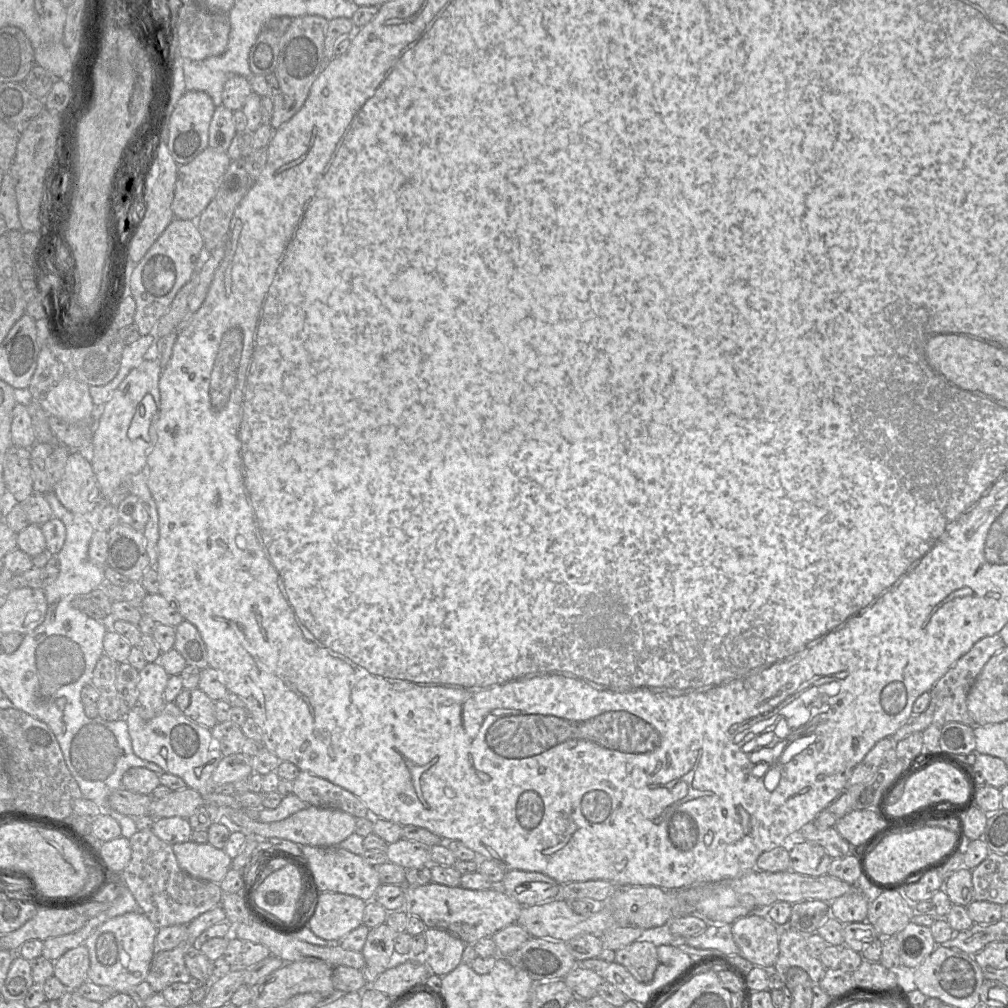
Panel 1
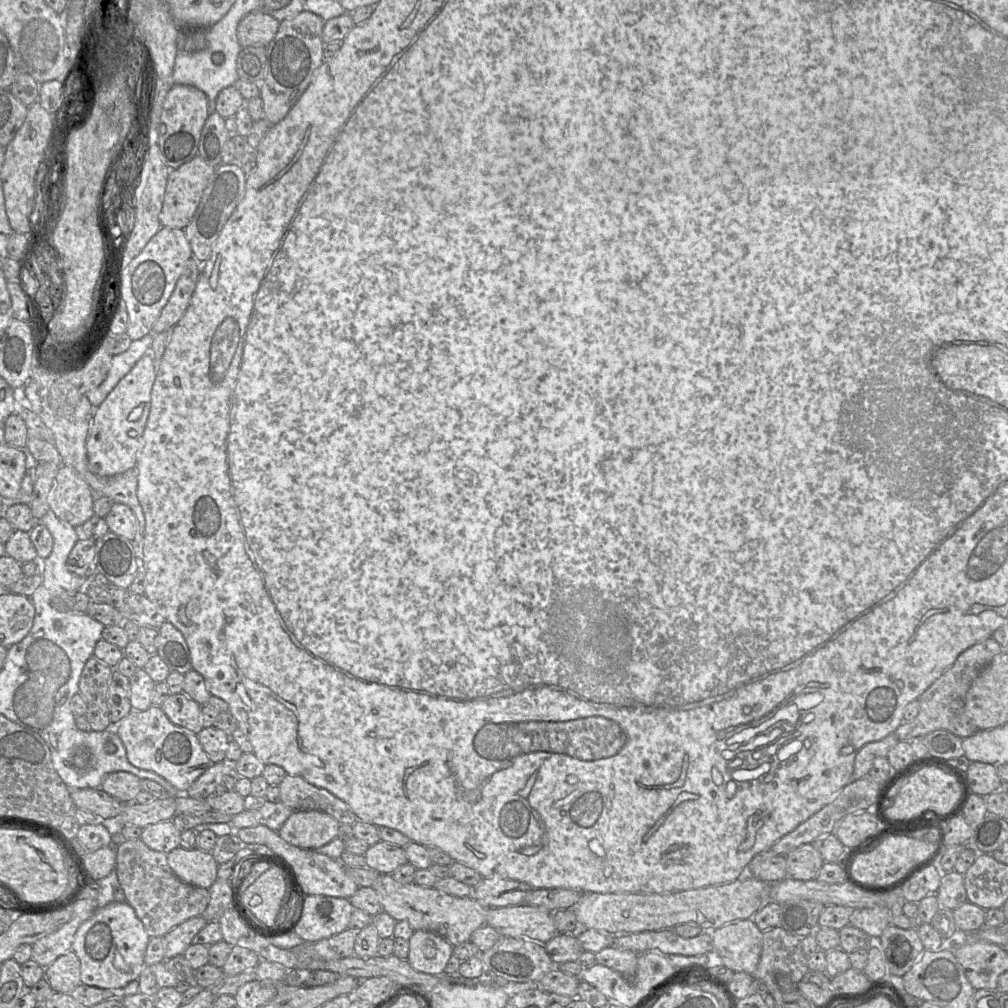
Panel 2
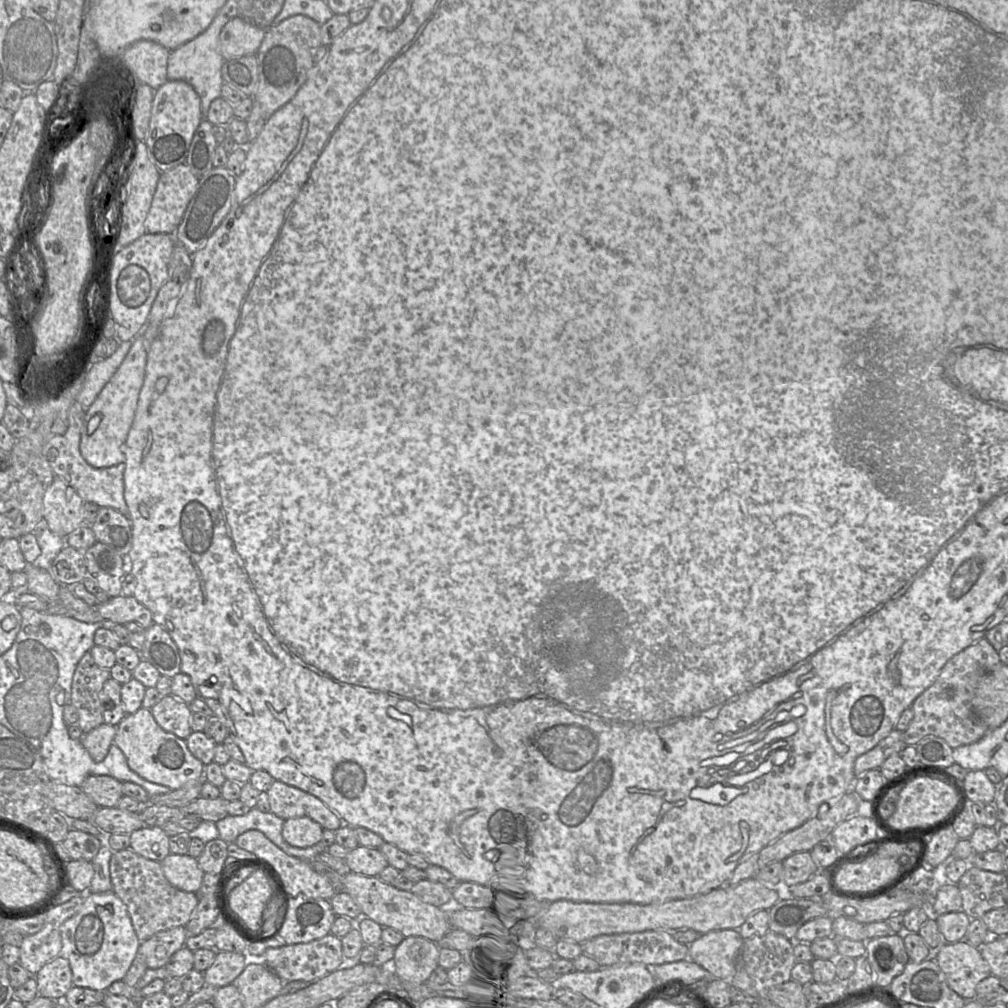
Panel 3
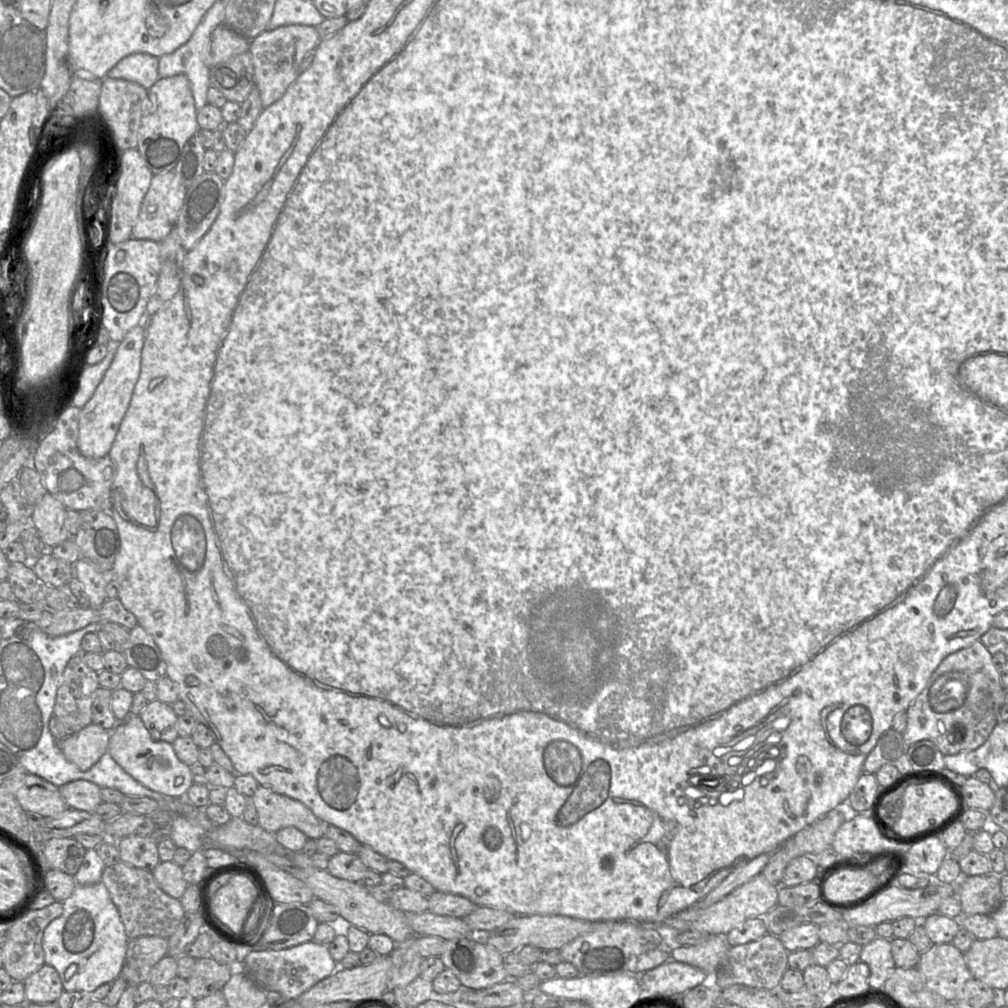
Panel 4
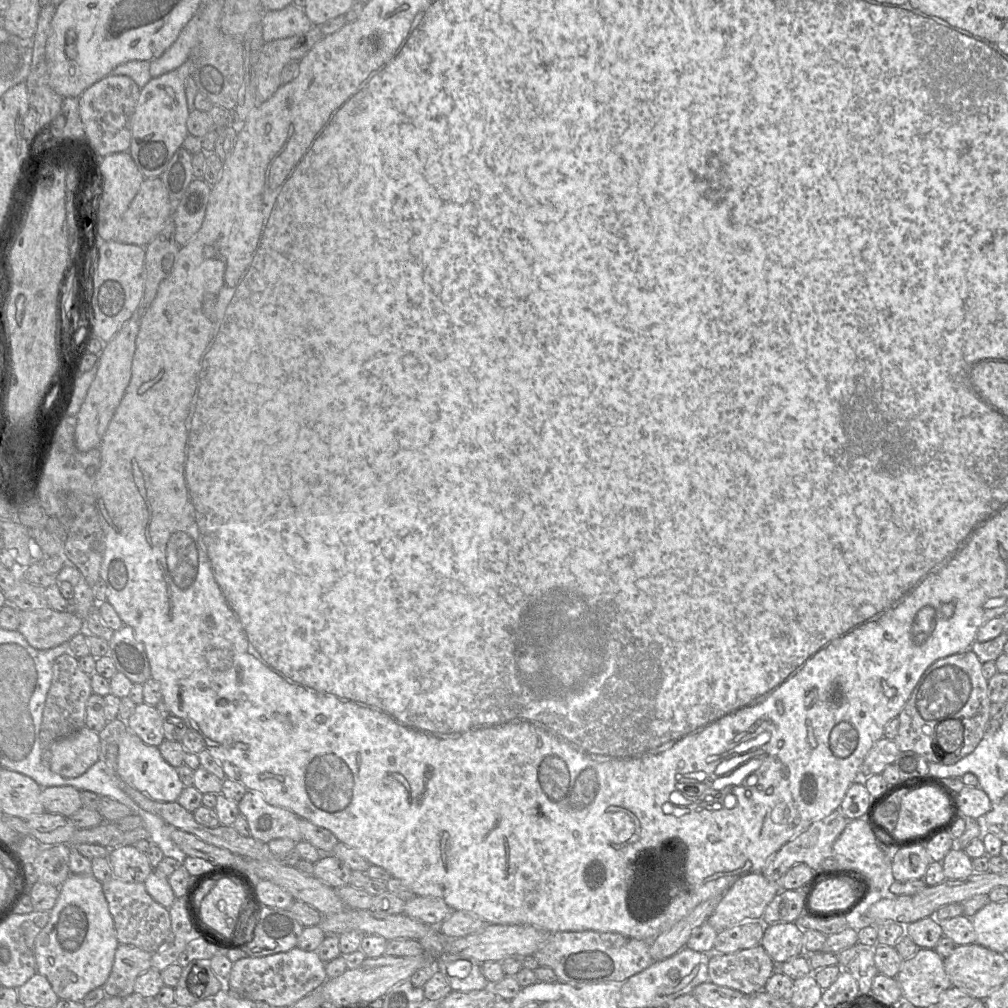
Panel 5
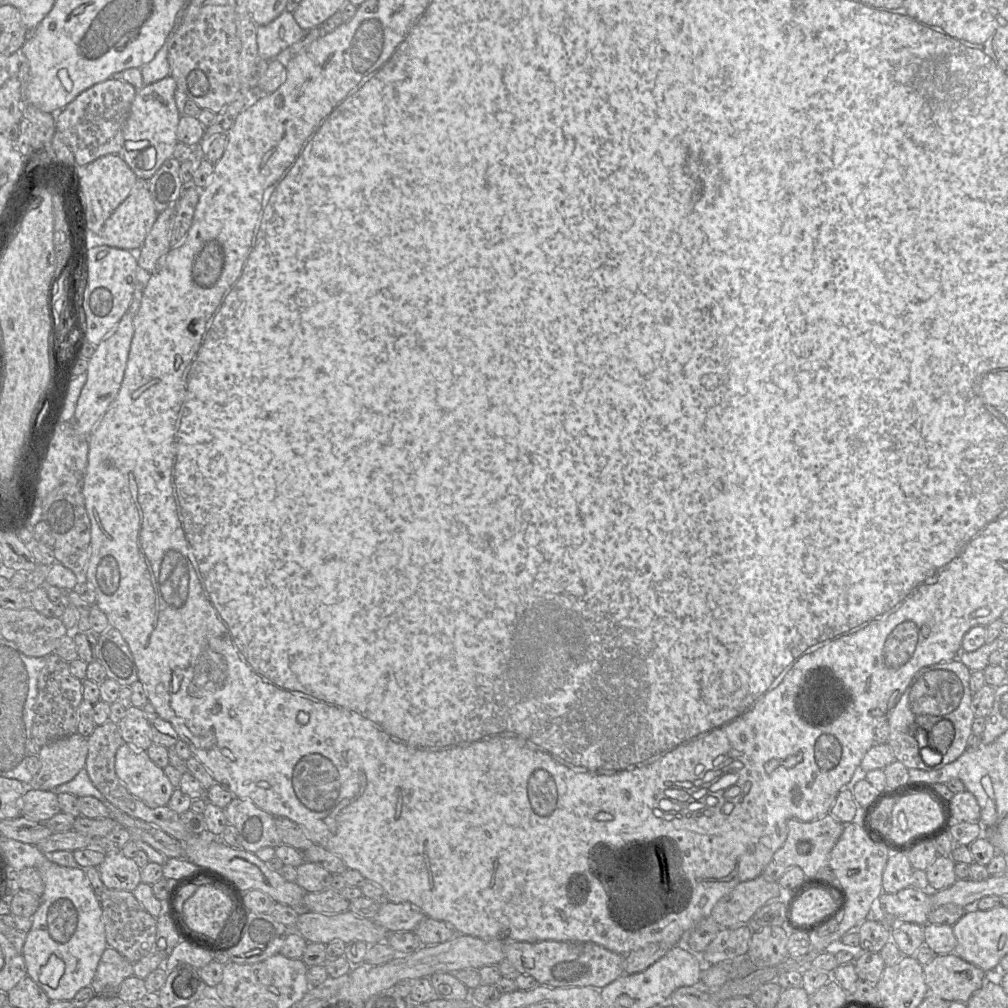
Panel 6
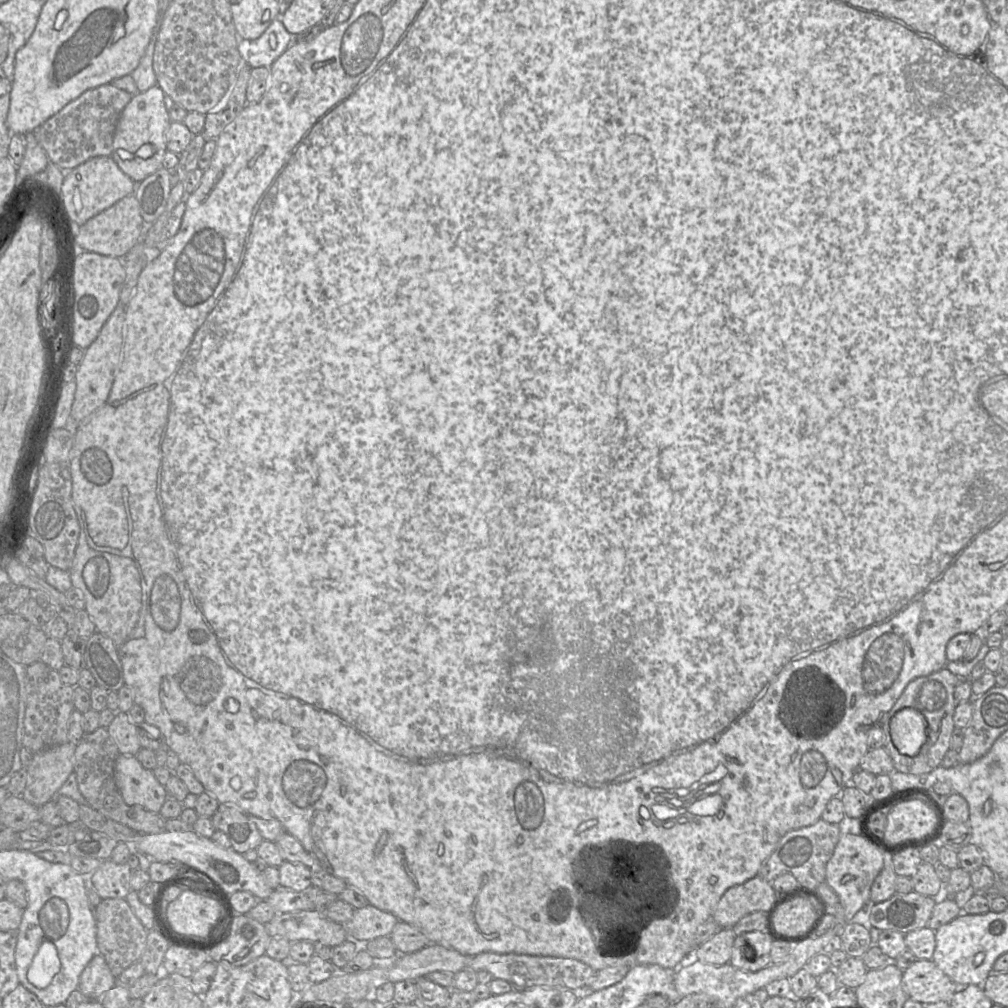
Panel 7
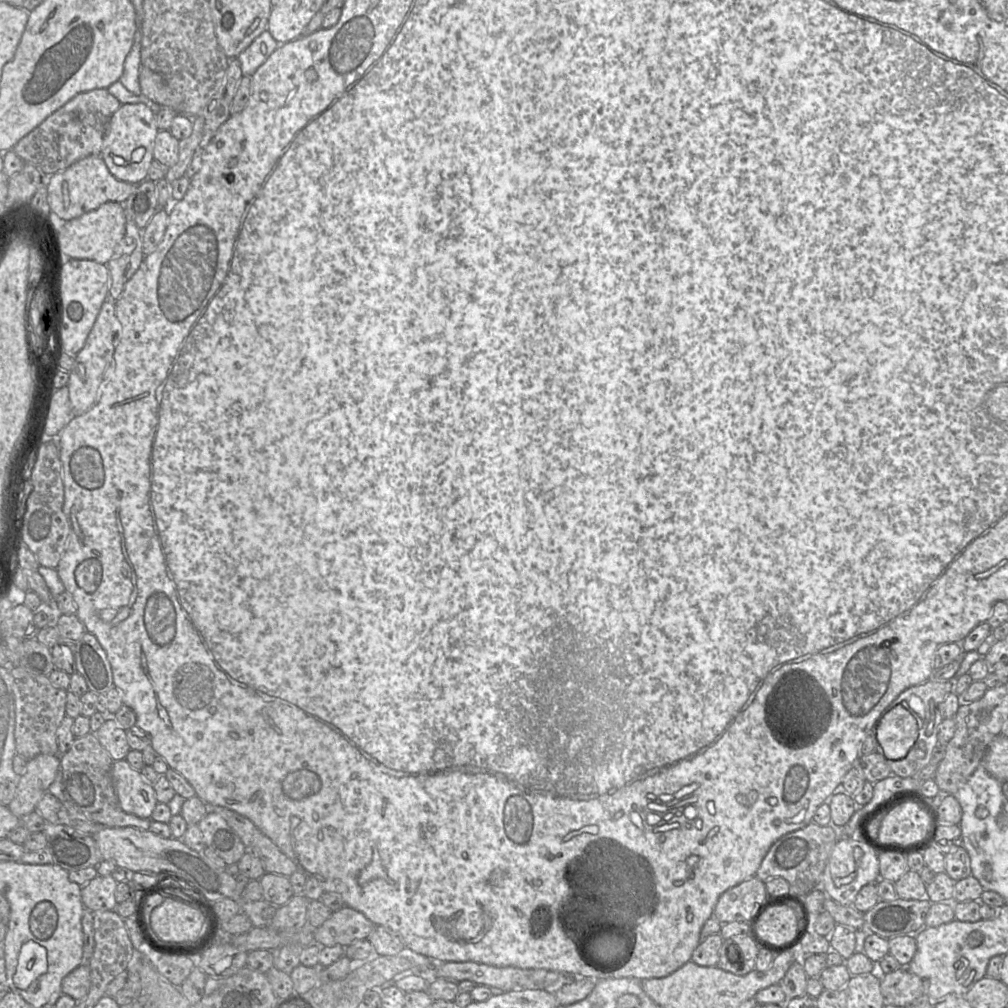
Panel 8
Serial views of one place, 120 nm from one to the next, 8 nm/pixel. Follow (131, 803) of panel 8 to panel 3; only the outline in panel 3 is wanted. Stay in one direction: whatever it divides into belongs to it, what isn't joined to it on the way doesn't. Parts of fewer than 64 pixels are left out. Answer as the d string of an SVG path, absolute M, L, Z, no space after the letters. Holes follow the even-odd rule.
M141 707L126 715L116 727L113 743L121 749L132 771L170 790L180 789L190 781L203 778L204 764L189 751L186 740L163 730L148 708Z

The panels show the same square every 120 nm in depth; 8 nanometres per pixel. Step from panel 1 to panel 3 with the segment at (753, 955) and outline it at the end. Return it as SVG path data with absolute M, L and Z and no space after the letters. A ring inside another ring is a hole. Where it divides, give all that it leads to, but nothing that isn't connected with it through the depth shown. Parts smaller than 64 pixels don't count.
M738 930L710 931L688 945L686 959L700 965L716 979L731 980L743 942Z

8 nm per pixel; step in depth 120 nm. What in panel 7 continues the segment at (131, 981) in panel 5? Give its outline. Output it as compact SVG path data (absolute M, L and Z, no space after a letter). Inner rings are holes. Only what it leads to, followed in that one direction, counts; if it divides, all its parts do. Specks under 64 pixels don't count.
M98 953L83 970L78 990L88 1000L100 1000L116 982L117 977L110 970L104 957Z

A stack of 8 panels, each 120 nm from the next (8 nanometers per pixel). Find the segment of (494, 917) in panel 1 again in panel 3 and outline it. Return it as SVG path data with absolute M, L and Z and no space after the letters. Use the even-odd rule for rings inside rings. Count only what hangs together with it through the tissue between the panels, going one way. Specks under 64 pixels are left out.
M349 872L343 877L340 890L348 893L358 904L362 917L369 918L382 927L393 928L405 938L420 936L437 943L452 929L448 920L448 909L425 903L412 892L399 890L382 882L377 876Z

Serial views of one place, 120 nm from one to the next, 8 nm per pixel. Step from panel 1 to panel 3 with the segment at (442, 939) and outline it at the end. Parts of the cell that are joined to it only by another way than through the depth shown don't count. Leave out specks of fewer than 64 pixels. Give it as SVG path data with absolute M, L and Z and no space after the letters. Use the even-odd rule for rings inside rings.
M420 936L404 938L395 948L391 968L404 984L424 983L438 967L440 947Z

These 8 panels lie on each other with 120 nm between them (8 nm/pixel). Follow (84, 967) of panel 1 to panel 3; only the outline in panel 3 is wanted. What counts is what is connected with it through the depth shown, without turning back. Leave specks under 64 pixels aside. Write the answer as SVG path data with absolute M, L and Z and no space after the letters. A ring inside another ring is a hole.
M58 956L44 965L35 975L39 996L63 1001L66 993L73 987L70 963Z

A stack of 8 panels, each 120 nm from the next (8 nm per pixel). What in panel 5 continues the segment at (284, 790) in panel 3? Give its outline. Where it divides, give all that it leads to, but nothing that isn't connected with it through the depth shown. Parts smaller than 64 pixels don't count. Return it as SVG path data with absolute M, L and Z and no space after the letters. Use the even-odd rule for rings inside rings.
M253 790L238 802L241 815L248 822L253 838L268 843L279 838L289 838L294 842L302 841L299 827L300 817L283 807L269 804L262 795Z

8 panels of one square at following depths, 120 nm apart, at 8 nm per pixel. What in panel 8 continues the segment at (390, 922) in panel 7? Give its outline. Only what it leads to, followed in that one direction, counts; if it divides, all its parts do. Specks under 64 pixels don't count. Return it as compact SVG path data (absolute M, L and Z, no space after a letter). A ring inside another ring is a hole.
M345 906L333 912L325 923L314 929L314 941L321 947L347 947L366 939L376 925L361 911Z

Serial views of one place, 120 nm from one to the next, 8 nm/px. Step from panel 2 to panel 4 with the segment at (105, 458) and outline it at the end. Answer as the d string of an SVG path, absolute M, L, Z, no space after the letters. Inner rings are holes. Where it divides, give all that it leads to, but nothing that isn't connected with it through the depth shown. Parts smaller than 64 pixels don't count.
M146 316L141 324L132 328L124 339L116 345L116 353L110 367L92 398L81 408L77 447L86 458L100 459L109 454L140 376L141 353L149 318Z

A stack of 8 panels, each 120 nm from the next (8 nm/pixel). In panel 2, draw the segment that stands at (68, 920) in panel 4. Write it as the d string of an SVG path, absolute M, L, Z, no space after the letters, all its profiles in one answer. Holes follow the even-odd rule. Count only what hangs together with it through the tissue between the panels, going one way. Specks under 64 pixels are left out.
M115 902L99 908L75 934L72 951L81 964L81 982L102 989L122 988L138 980L145 963L150 936L135 910L127 902Z

